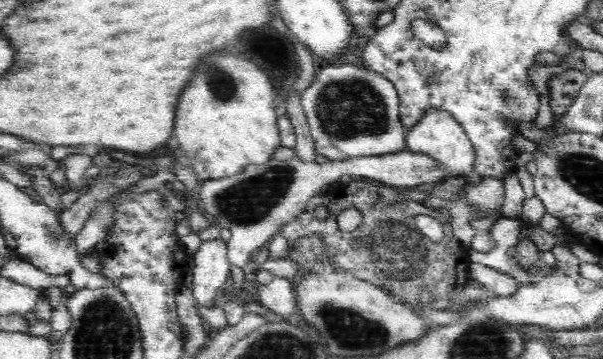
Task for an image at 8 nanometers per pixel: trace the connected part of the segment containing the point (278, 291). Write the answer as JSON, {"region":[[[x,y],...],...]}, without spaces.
{"region":[[[276,276],[267,285],[257,287],[258,303],[270,312],[291,320],[296,306],[293,290],[282,276]]]}

